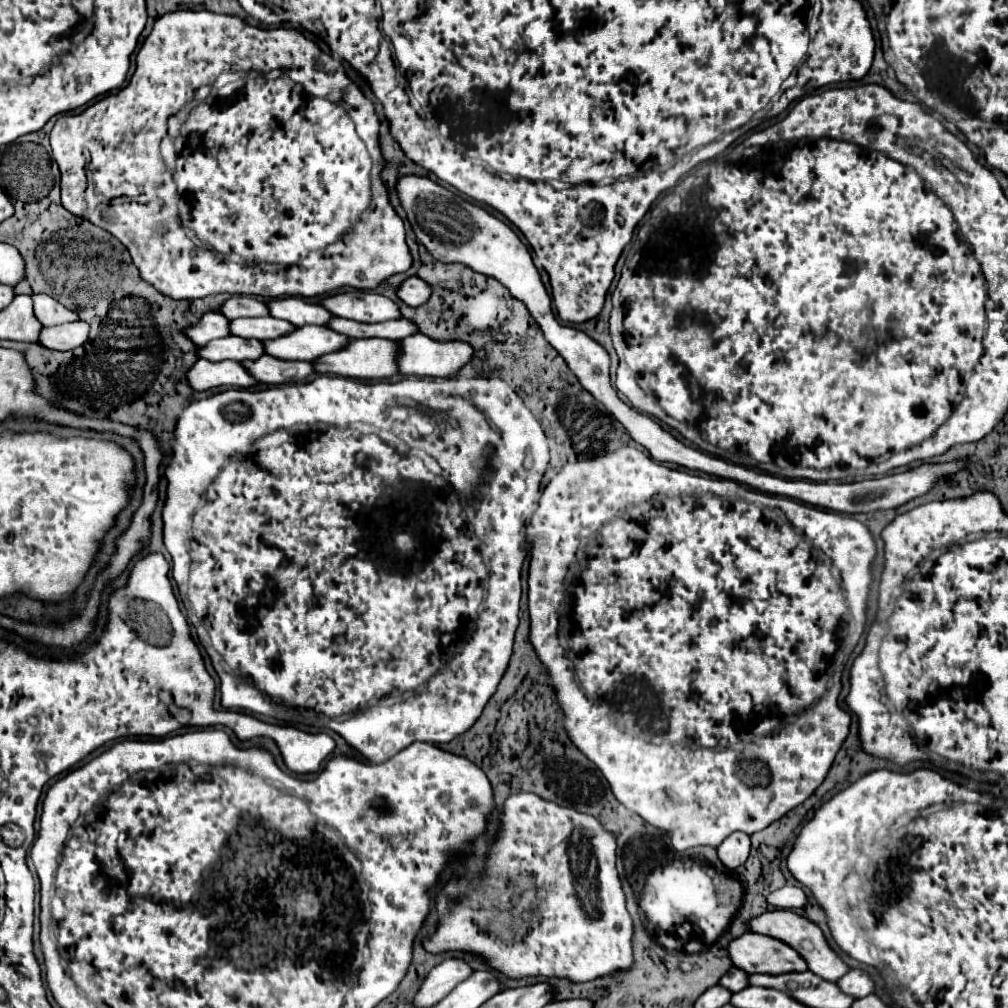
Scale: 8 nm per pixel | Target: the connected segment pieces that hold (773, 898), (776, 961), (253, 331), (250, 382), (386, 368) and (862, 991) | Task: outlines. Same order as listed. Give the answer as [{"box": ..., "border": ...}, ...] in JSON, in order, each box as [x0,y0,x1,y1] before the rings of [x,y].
[{"box":[768,886,806,910],"border":[[[782,886],[774,892],[770,892],[768,904],[774,908],[780,908],[780,910],[800,908],[800,906],[806,906],[806,894],[798,886]]]},{"box":[728,932,808,974],"border":[[[746,932],[728,944],[732,964],[746,974],[786,974],[808,970],[806,962],[788,944],[770,936]]]},{"box":[230,316,294,340],"border":[[[262,316],[262,318],[236,318],[230,320],[230,334],[238,338],[256,338],[256,340],[272,340],[292,332],[294,326],[290,322]]]},{"box":[188,360,256,392],"border":[[[198,360],[188,370],[188,382],[190,388],[198,392],[218,388],[218,386],[236,386],[236,388],[256,386],[254,378],[246,374],[246,370],[234,360],[222,360],[222,362]]]},{"box":[314,338,398,380],"border":[[[362,338],[350,340],[346,350],[336,350],[334,354],[326,354],[322,360],[314,360],[314,372],[318,374],[336,374],[344,378],[358,378],[358,380],[382,380],[398,374],[398,344],[394,340],[384,338]]]},{"box":[838,970,872,998],"border":[[[850,970],[846,972],[838,982],[838,988],[842,988],[844,994],[850,994],[852,998],[864,998],[872,992],[872,980],[866,972],[862,970]]]}]

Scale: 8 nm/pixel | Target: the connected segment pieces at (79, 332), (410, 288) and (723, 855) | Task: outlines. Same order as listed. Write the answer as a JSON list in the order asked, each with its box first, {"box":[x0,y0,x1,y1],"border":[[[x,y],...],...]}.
[{"box":[38,320,90,350],"border":[[[82,320],[68,322],[62,326],[52,326],[52,328],[42,328],[38,344],[50,350],[72,350],[82,346],[88,340],[90,326]]]},{"box":[396,276,430,306],"border":[[[410,276],[398,286],[396,296],[408,306],[422,306],[430,298],[430,286],[418,276]]]},{"box":[718,832,750,870],"border":[[[734,832],[730,834],[720,846],[718,846],[718,858],[728,870],[738,868],[740,864],[746,862],[750,854],[750,836],[744,832]]]}]

